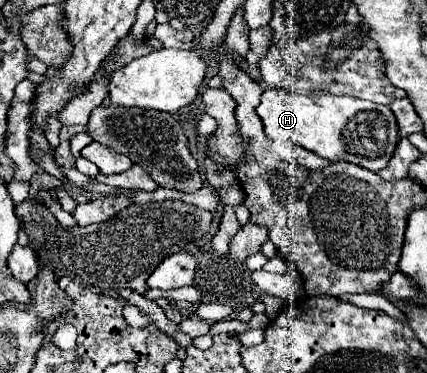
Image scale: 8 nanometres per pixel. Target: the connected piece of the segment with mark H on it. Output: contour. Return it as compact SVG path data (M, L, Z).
M267 89L261 95L257 115L261 117L265 135L271 141L295 143L323 159L349 161L375 173L389 163L399 141L399 125L393 111L387 105L375 105L355 97L337 97L329 93L297 95Z

